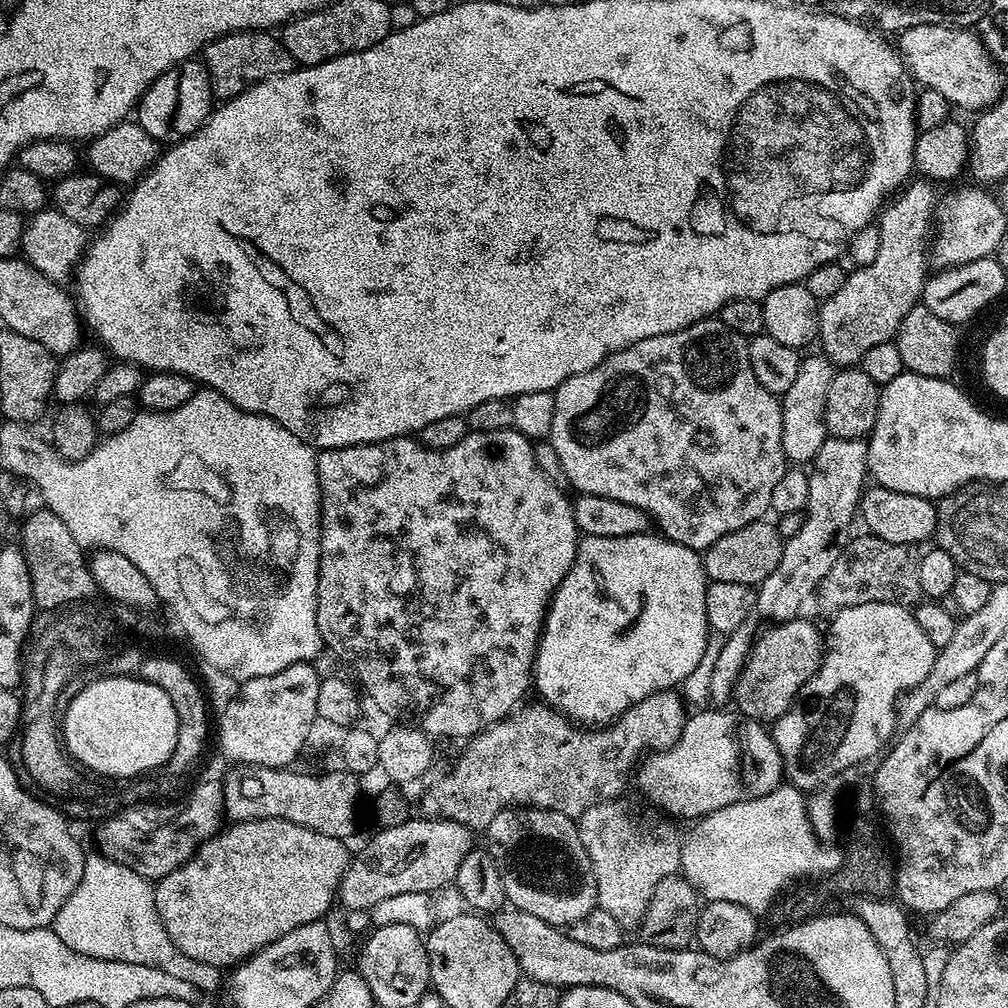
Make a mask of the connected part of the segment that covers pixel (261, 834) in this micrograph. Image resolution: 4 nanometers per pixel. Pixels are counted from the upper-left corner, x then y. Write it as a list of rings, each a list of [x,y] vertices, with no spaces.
[[[241,820],[228,827],[217,832],[209,840],[205,840],[185,864],[178,870],[166,874],[166,878],[155,881],[154,884],[156,909],[164,923],[166,934],[170,934],[174,946],[178,946],[178,950],[182,950],[182,954],[190,954],[190,958],[212,964],[221,970],[227,969],[227,964],[230,964],[229,966],[240,964],[241,961],[248,959],[248,957],[261,951],[264,947],[268,947],[271,943],[282,938],[283,935],[290,934],[296,927],[323,921],[327,917],[327,912],[331,910],[332,903],[334,905],[337,903],[340,880],[348,868],[350,859],[350,852],[348,853],[347,843],[344,840],[334,838],[330,834],[322,834],[318,830],[310,830],[306,826],[295,824],[289,820]]]

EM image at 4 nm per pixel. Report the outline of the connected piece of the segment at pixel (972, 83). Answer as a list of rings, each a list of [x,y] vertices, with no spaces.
[[[923,24],[899,33],[898,55],[917,85],[938,90],[953,109],[979,114],[995,104],[1006,90],[1005,69],[993,60],[979,35],[967,27]]]

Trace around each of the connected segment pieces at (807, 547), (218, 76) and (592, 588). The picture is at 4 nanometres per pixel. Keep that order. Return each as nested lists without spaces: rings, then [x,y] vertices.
[[[833,436],[824,441],[822,450],[818,450],[818,454],[810,461],[810,471],[808,472],[810,494],[802,526],[798,530],[798,534],[785,539],[782,562],[778,562],[774,574],[770,574],[770,578],[766,578],[755,589],[756,607],[754,612],[757,617],[760,615],[762,619],[768,620],[764,622],[779,622],[795,620],[801,615],[800,607],[811,596],[813,599],[814,593],[820,587],[822,578],[830,570],[830,566],[834,566],[834,562],[840,557],[842,545],[849,539],[850,533],[847,532],[847,528],[851,526],[852,519],[854,521],[857,519],[860,498],[864,495],[866,487],[864,476],[866,480],[868,475],[867,439],[851,440],[850,438]]]
[[[268,30],[231,32],[210,41],[202,49],[202,62],[210,74],[212,94],[217,101],[233,100],[250,86],[286,74],[297,67],[296,59],[290,54],[290,50],[286,50],[283,42],[272,35]]]
[[[641,534],[608,538],[606,536],[584,536],[576,545],[576,557],[566,574],[566,578],[558,586],[548,606],[548,614],[544,617],[544,626],[540,633],[540,643],[536,645],[536,663],[534,665],[534,688],[540,691],[539,699],[563,712],[569,720],[580,726],[607,726],[618,719],[630,706],[642,702],[655,692],[666,692],[683,685],[684,679],[698,666],[702,654],[706,650],[706,642],[710,635],[706,618],[706,590],[710,583],[704,574],[704,561],[701,553],[695,548],[687,548],[678,542],[668,539],[663,534]]]

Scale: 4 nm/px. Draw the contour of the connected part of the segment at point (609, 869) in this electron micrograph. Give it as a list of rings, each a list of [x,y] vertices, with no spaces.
[[[624,799],[590,806],[590,810],[578,817],[578,827],[582,846],[594,870],[598,907],[611,914],[618,921],[618,926],[636,930],[642,918],[646,918],[646,906],[650,906],[654,886],[658,886],[662,878],[680,872],[682,836],[676,833],[672,825],[675,823],[665,813],[643,803],[631,804]]]

